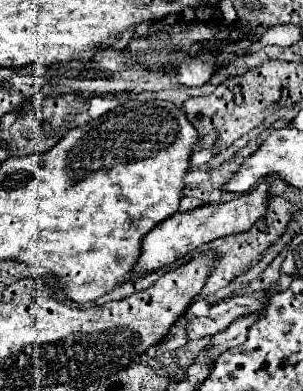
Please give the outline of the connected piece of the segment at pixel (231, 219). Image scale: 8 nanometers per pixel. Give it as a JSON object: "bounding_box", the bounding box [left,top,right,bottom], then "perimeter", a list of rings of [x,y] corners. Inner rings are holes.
{"bounding_box":[132,184,268,276],"perimeter":[[[260,184],[252,192],[246,192],[232,202],[200,206],[190,212],[176,212],[174,216],[170,216],[168,220],[158,224],[158,228],[154,228],[154,232],[146,234],[146,238],[142,240],[142,254],[138,258],[138,264],[132,270],[132,276],[144,274],[144,272],[146,274],[156,272],[156,270],[166,268],[172,262],[184,258],[188,252],[192,252],[194,248],[198,248],[202,244],[250,230],[254,226],[254,222],[258,218],[262,218],[266,212],[266,196],[268,196],[268,184]]]}

